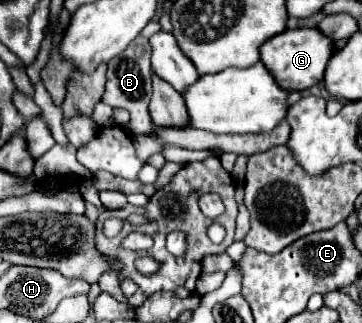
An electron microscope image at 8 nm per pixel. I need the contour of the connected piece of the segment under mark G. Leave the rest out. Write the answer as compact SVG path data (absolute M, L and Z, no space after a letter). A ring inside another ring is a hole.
M298 28L298 30L284 30L282 34L276 34L274 38L266 40L260 46L260 62L268 68L268 72L274 76L276 84L284 88L286 92L302 92L318 84L324 76L324 68L328 58L332 56L332 40L318 32L316 28Z

